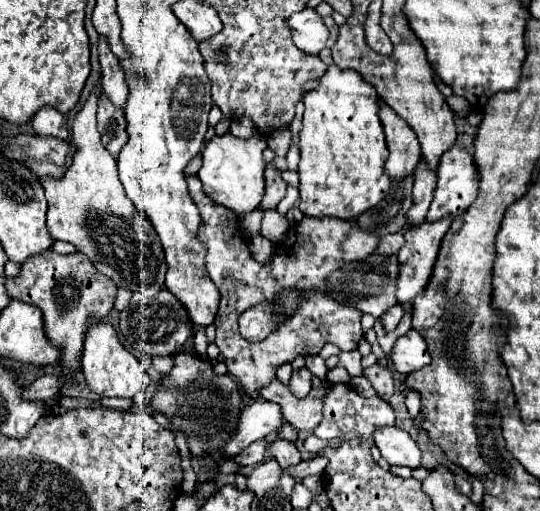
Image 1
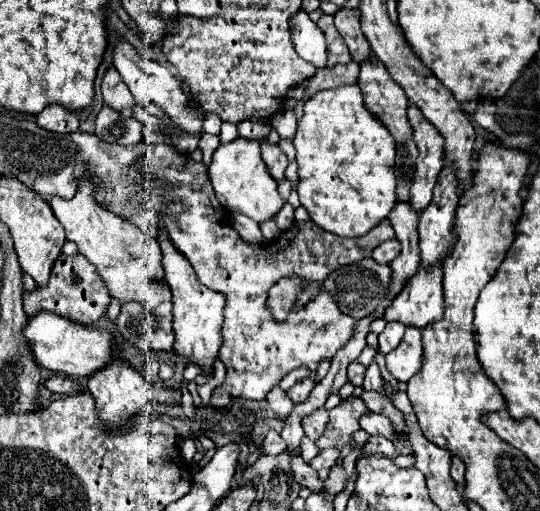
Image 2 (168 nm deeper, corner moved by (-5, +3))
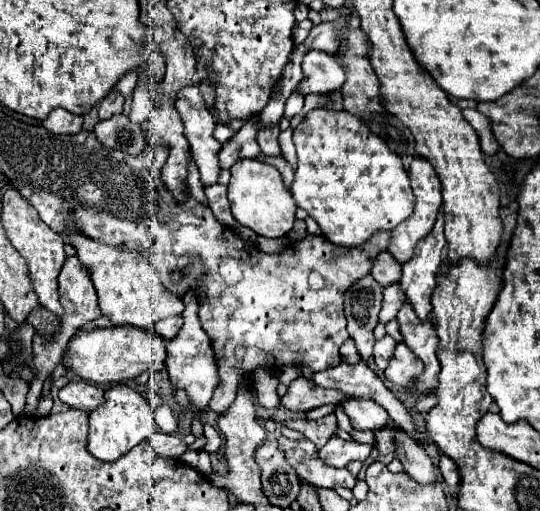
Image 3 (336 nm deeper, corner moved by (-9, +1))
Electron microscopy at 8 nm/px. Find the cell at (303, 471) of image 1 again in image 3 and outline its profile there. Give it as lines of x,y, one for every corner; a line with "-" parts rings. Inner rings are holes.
332,436
326,446
318,450
318,456
324,464
332,468
344,468
352,460
366,460
368,454
372,452
370,444
358,444
358,442
348,442
338,436

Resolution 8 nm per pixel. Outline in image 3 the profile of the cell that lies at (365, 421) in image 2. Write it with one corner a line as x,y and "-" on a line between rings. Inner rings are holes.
344,396
344,400
338,406
344,408
346,416
350,418
352,428
356,428
356,430
372,430
374,432
388,424
386,410
372,400

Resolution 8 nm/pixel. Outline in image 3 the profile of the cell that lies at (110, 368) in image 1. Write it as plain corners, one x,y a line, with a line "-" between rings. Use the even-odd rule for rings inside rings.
114,386
104,394
104,398
106,402
90,412
88,452
100,462
114,462
156,432
156,422
146,398
128,386

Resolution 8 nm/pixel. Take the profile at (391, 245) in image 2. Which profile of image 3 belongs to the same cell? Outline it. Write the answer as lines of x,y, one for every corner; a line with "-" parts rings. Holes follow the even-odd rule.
382,252
372,266
372,278
382,288
388,288
390,284
400,282
400,270
402,270
402,266
388,252

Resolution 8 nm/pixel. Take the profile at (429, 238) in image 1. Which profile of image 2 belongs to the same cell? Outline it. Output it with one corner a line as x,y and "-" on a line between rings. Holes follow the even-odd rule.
432,264
432,268
418,266
418,272
406,280
400,294
394,298
394,302
386,308
384,320
398,320
406,326
424,328
426,324
440,320
444,316
444,304
442,304
442,264

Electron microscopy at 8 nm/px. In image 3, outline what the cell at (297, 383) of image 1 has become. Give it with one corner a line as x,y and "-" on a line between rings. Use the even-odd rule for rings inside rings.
300,376
288,386
288,392
282,396
282,406
294,412
308,412
324,404
337,405
344,396
338,390
320,388
312,380

